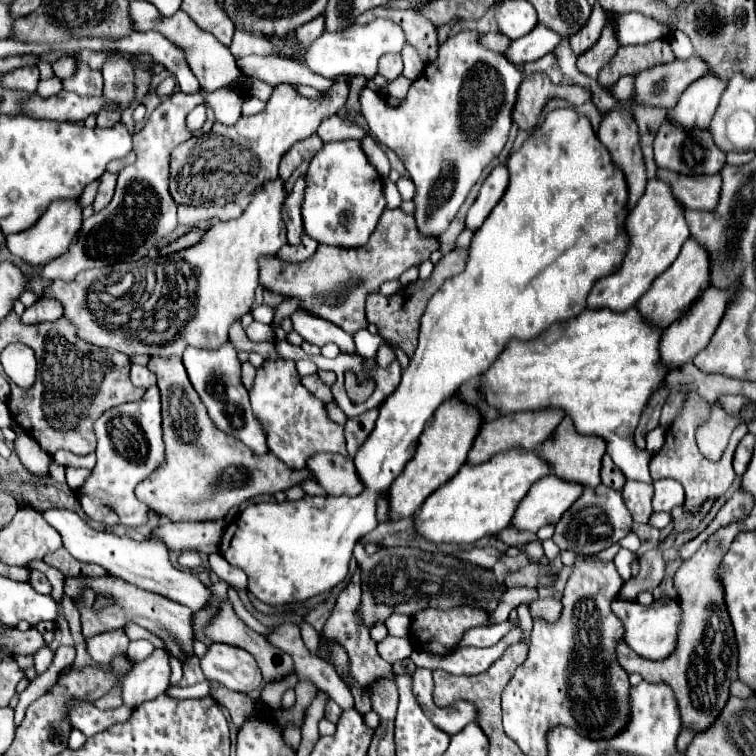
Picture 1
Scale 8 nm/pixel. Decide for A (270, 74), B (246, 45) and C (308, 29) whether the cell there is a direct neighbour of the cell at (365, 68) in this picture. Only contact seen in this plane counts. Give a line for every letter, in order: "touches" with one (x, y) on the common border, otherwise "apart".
A: touches (303, 66)
B: touches (270, 44)
C: touches (310, 42)

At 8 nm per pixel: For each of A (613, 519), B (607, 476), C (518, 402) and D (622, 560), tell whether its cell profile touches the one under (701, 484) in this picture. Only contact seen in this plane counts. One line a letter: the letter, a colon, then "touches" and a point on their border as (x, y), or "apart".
A: apart
B: apart
C: touches (649, 469)
D: apart

